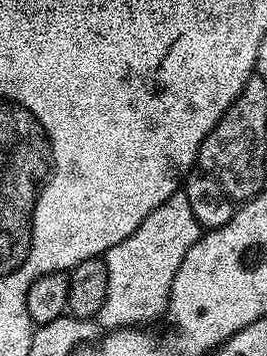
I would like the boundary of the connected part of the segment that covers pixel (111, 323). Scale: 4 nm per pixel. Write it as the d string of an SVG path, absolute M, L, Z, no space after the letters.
M179 190L155 213L147 213L143 217L143 225L131 233L131 237L123 237L119 245L111 245L104 253L107 265L107 297L103 301L103 309L95 316L97 323L106 332L119 331L123 327L144 328L153 325L157 318L166 314L169 305L171 285L175 281L175 273L179 273L179 265L183 265L183 257L187 257L187 249L195 245L203 234L203 228L191 209L191 201L187 201L184 190Z

